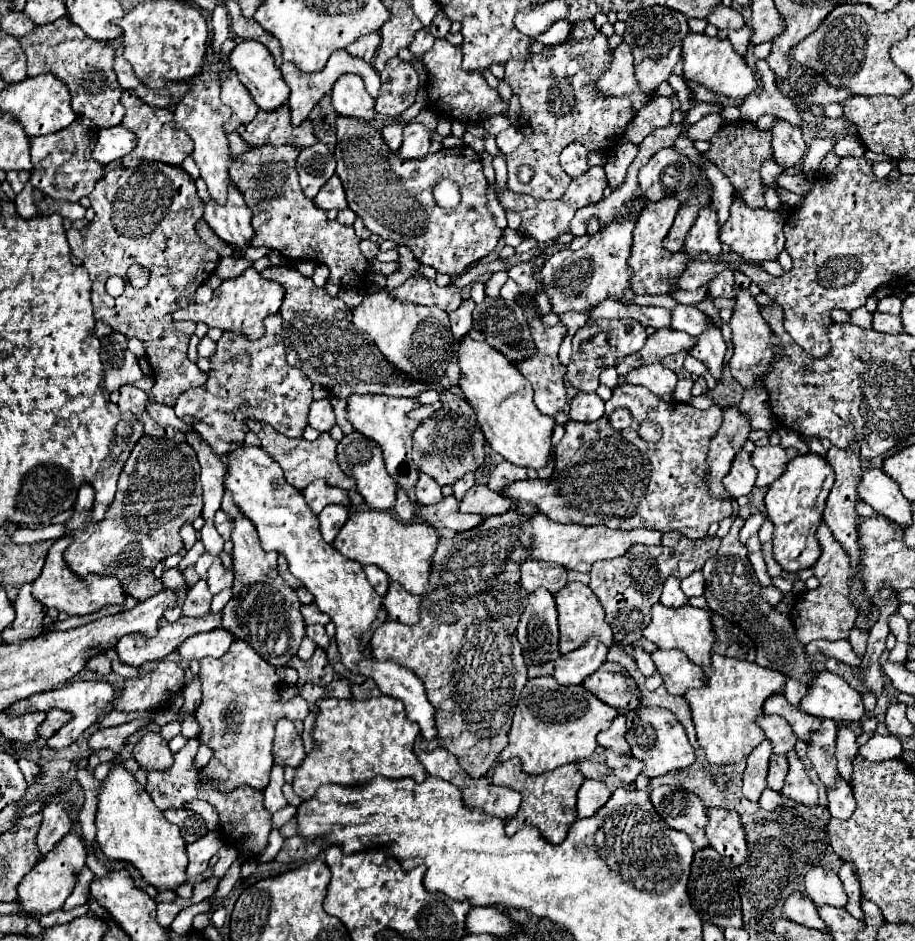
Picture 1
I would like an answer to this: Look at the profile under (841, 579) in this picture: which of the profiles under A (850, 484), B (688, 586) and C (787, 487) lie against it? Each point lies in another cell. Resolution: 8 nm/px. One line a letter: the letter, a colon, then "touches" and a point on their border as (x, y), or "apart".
A: touches (840, 544)
B: apart
C: touches (818, 544)

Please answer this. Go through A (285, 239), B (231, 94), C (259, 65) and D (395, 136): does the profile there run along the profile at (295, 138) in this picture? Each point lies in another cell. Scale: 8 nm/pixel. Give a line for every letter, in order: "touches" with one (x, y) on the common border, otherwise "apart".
A: touches (275, 145)
B: touches (248, 122)
C: touches (273, 110)
D: apart

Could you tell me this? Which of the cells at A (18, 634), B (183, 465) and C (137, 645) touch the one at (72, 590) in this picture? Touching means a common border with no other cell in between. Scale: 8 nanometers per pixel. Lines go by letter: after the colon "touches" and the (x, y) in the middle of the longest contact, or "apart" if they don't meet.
A: touches (34, 597)
B: touches (90, 573)
C: apart

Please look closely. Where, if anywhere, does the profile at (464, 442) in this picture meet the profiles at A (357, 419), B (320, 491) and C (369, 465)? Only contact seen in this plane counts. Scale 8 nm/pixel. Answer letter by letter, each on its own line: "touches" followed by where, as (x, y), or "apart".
A: touches (411, 450)
B: apart
C: apart

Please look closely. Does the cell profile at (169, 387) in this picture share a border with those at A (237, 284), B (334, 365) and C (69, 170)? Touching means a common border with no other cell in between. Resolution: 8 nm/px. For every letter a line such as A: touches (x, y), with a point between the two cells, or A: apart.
A: touches (178, 309)
B: apart
C: touches (96, 183)

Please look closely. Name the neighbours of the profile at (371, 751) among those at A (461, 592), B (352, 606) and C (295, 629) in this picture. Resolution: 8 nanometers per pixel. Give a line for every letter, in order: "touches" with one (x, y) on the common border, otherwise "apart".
A: touches (413, 746)
B: touches (404, 710)
C: apart

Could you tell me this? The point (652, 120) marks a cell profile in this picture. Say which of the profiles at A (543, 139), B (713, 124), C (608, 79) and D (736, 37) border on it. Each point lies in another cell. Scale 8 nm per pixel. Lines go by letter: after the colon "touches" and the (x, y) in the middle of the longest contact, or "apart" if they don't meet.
A: touches (628, 123)
B: apart
C: touches (644, 105)
D: apart

